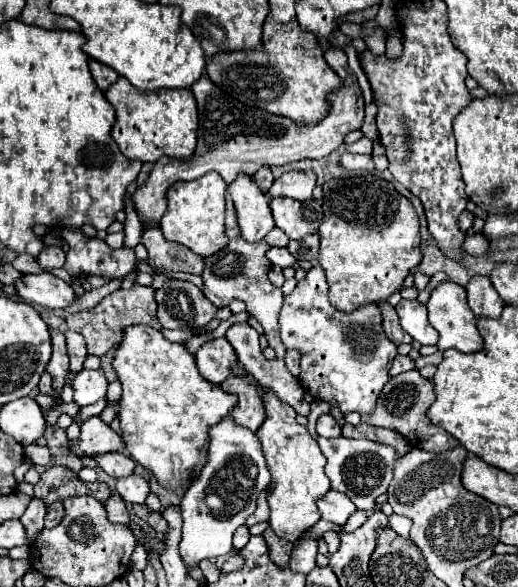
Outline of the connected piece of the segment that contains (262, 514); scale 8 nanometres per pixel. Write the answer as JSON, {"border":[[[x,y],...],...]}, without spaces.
{"border":[[[262,492],[262,496],[258,496],[258,508],[256,512],[250,516],[248,520],[248,526],[254,526],[258,522],[268,522],[268,516],[270,516],[270,506],[266,502],[266,492]]]}

